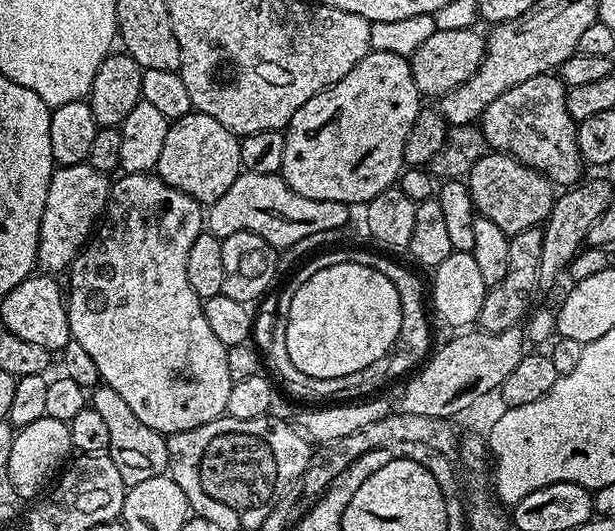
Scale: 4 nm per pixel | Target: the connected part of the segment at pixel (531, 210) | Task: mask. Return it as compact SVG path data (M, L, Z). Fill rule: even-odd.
M485 152L466 174L465 181L476 211L508 236L536 229L546 222L553 201L552 183L544 174L530 170L510 154Z

